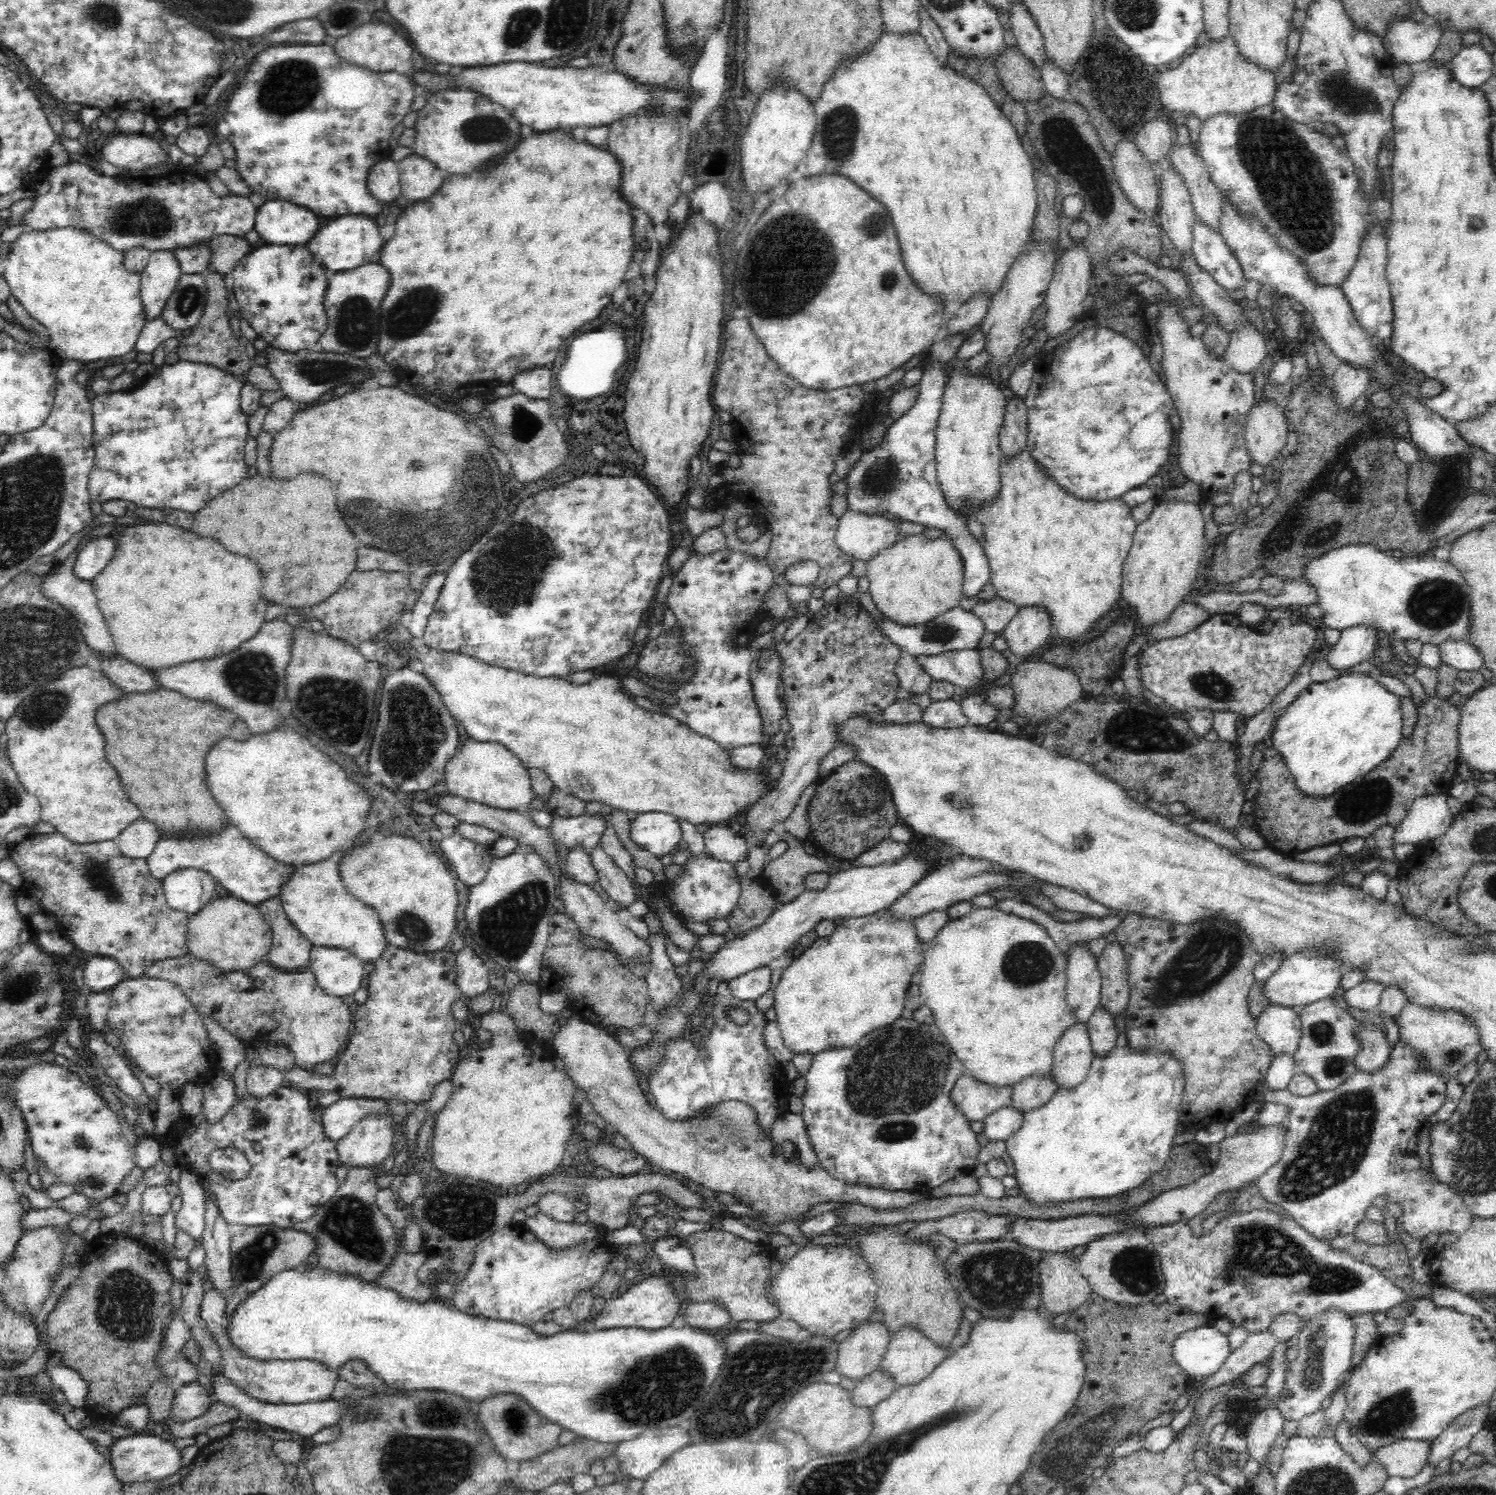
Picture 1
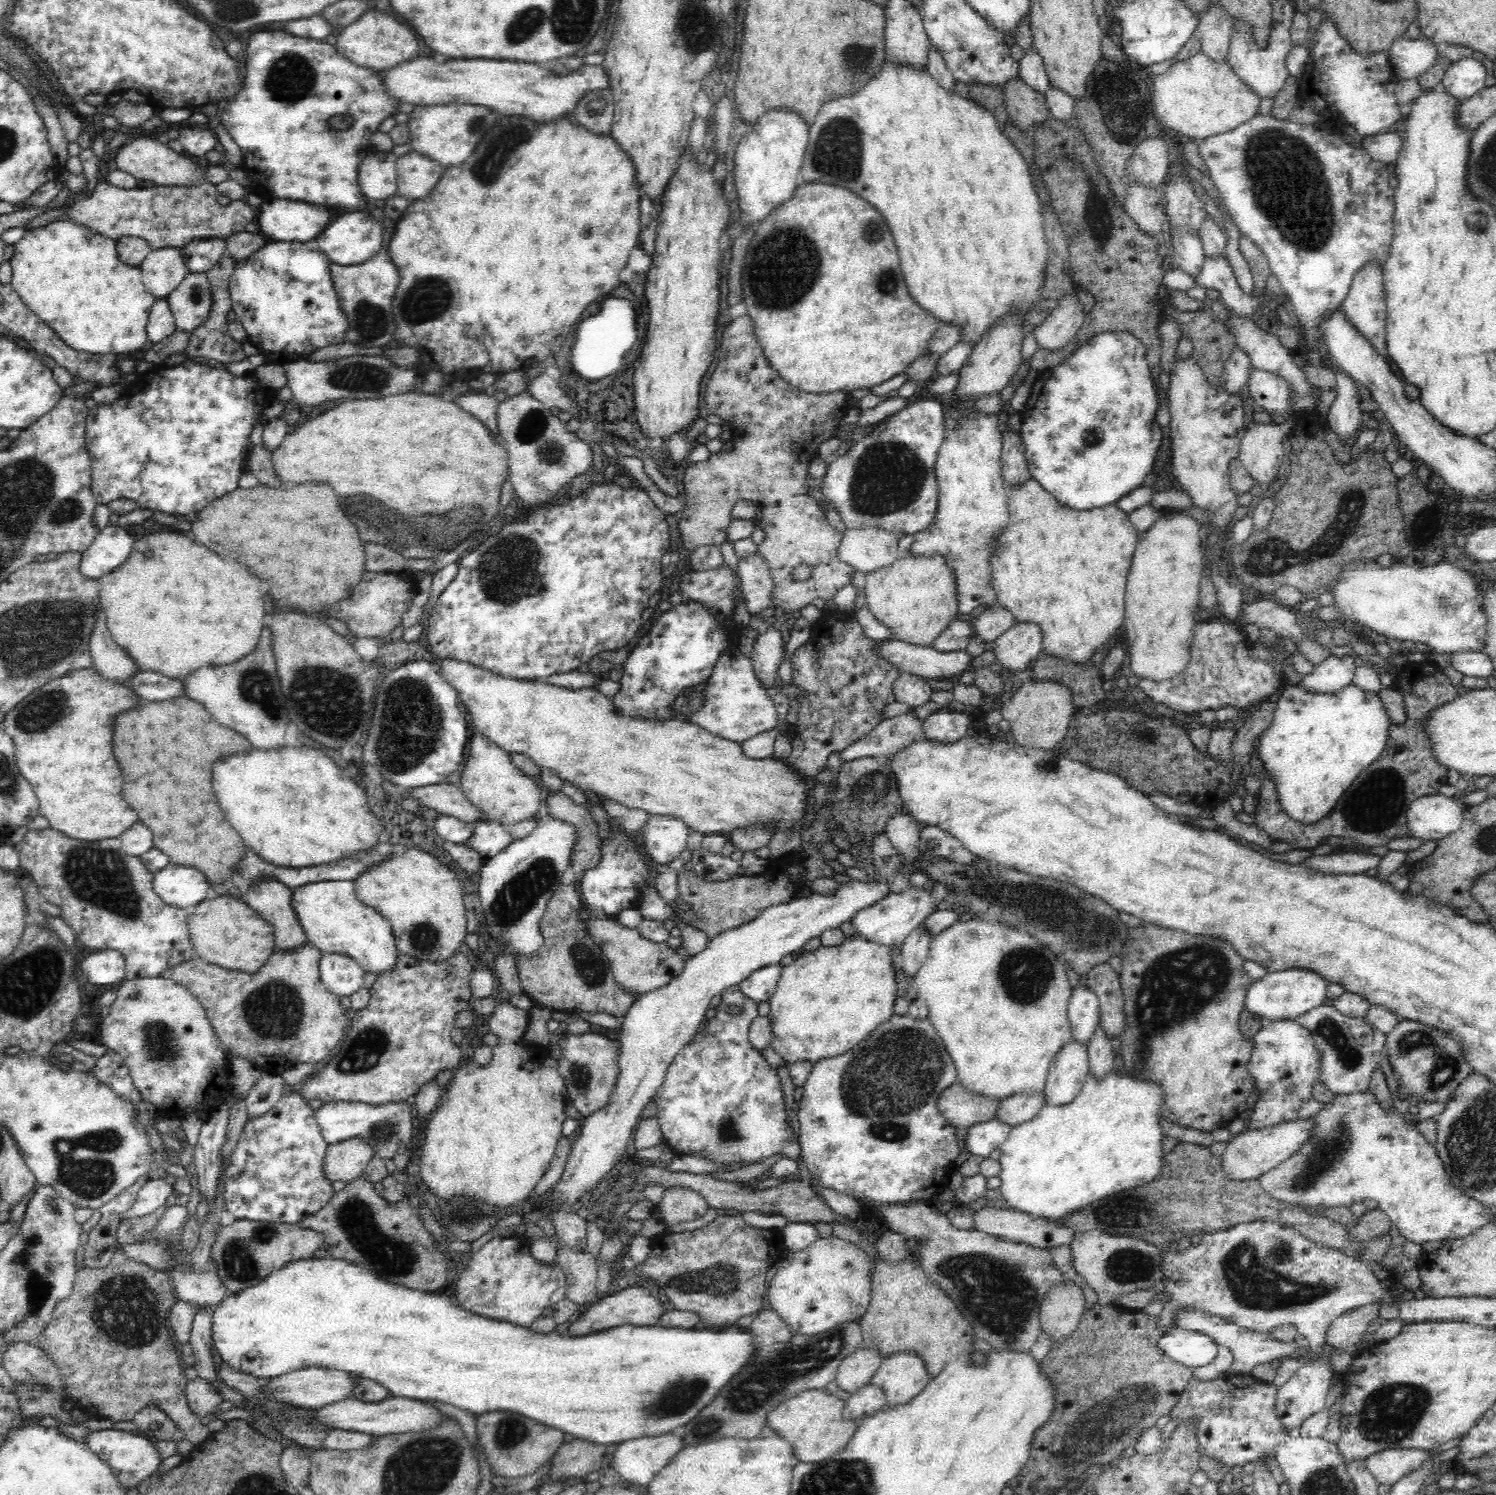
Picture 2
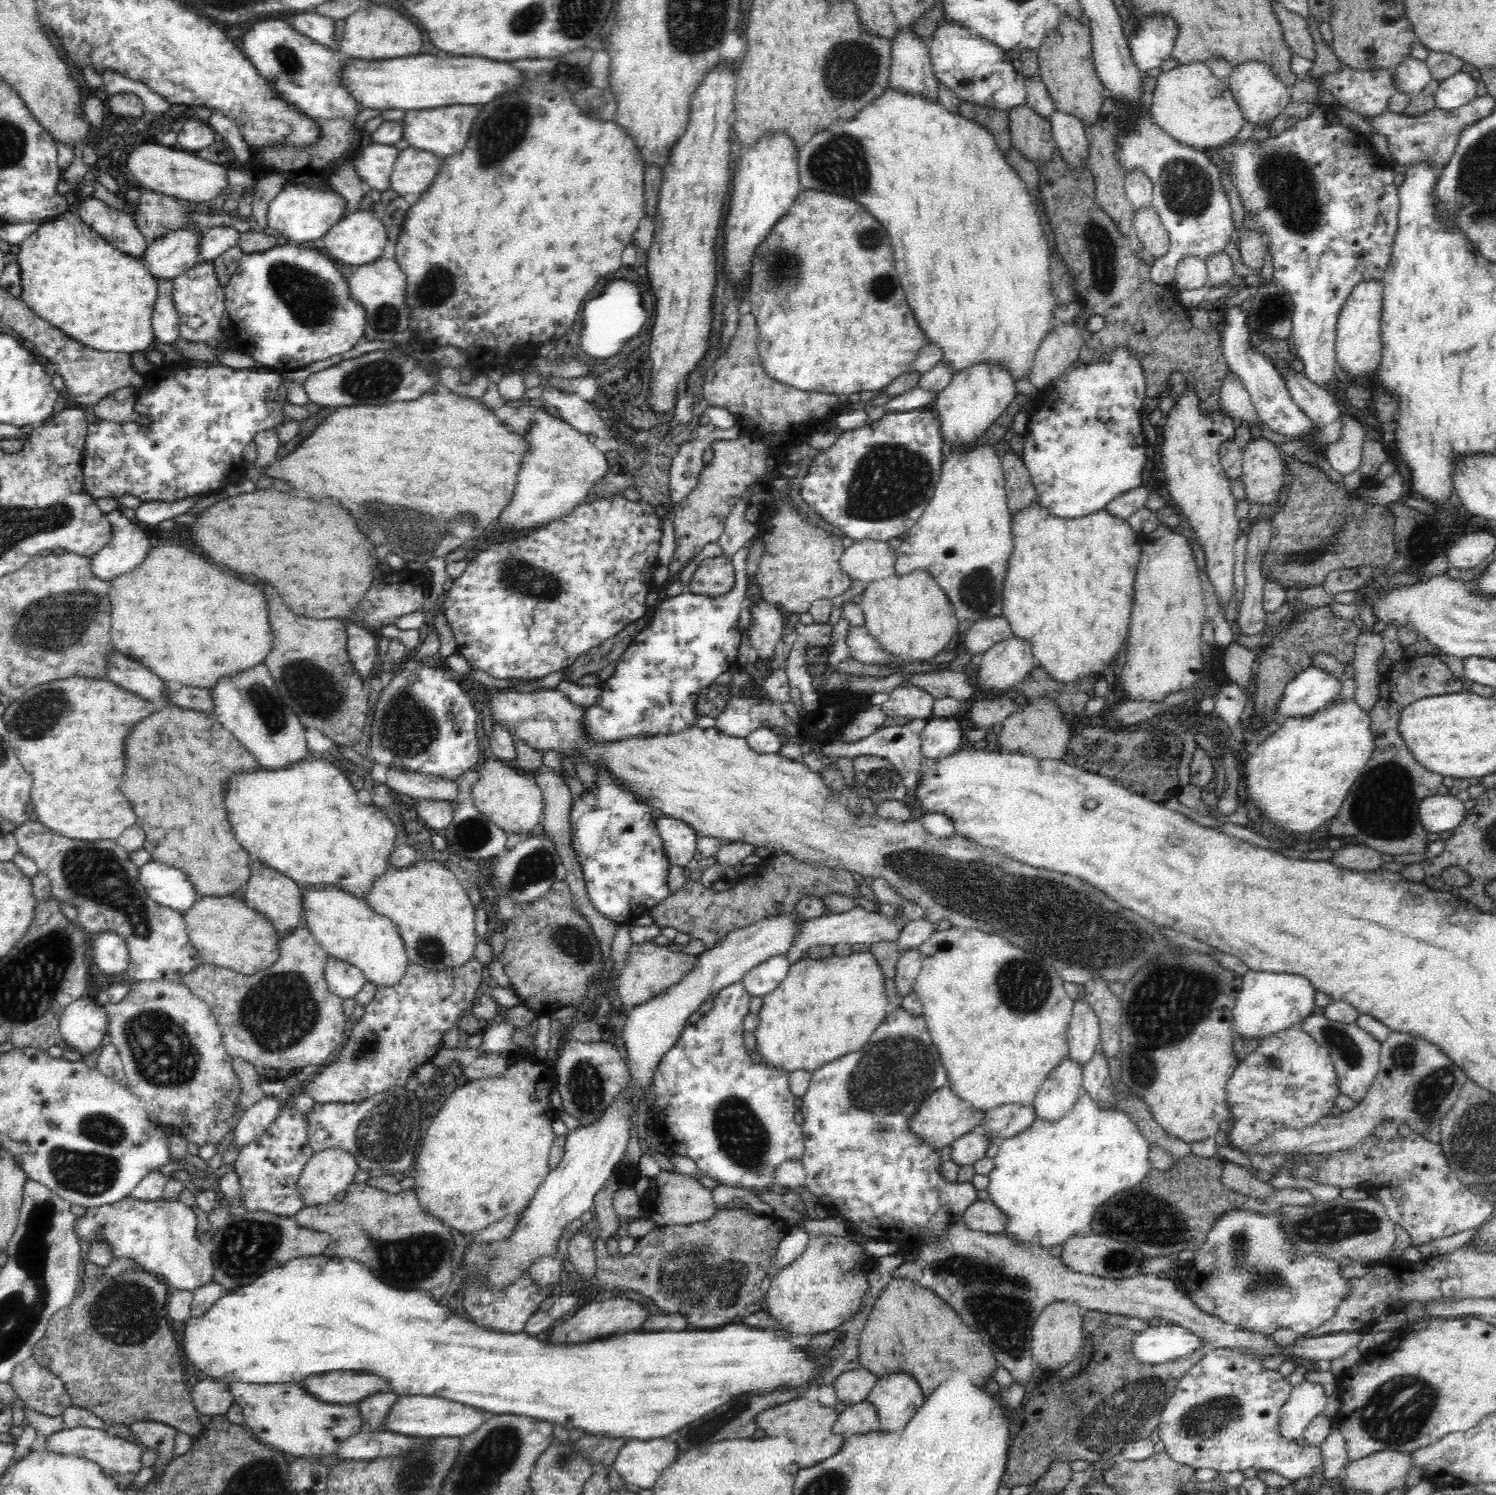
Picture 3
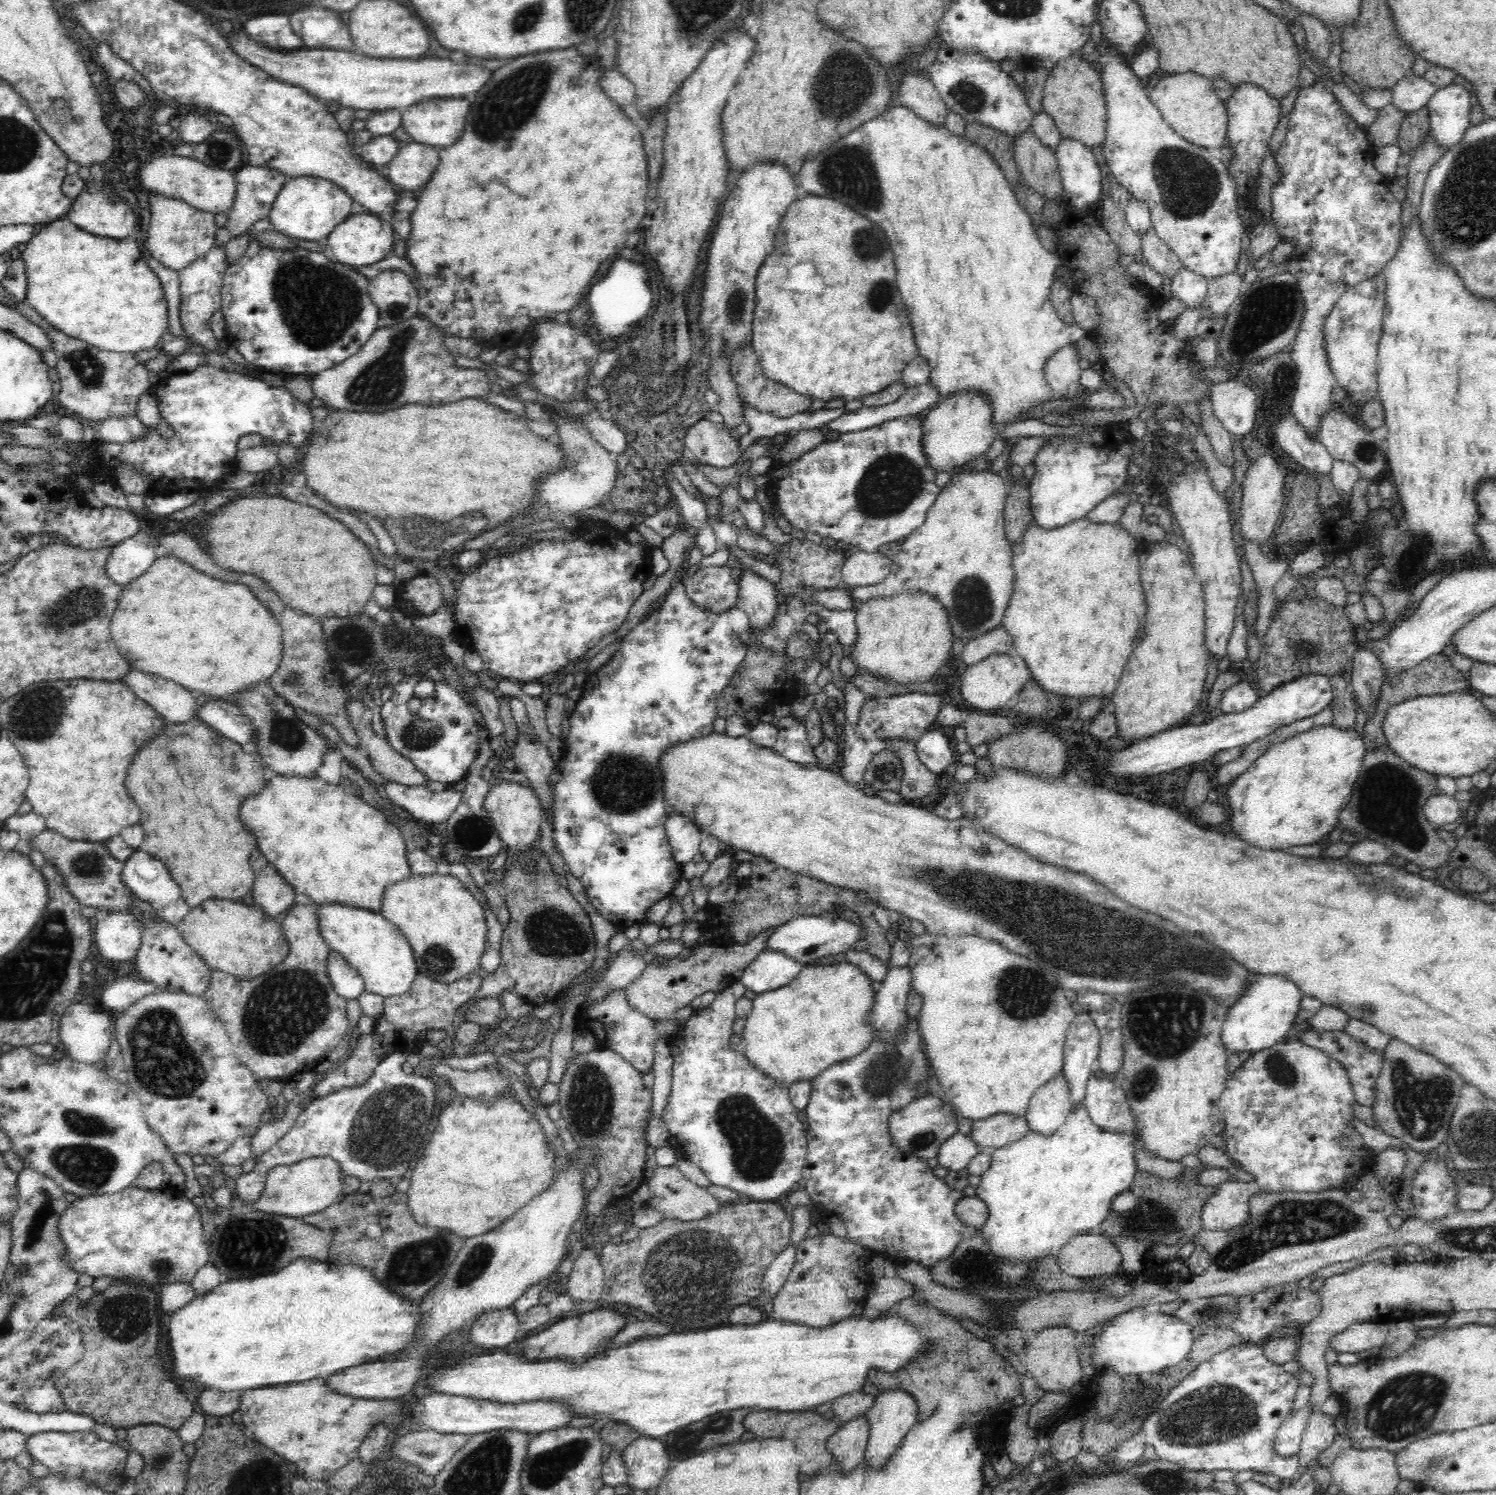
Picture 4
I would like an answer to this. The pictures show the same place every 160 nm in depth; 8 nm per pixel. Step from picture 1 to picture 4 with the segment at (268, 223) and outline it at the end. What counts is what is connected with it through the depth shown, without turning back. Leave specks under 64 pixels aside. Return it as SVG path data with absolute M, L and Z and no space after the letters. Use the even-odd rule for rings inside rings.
M315 176L290 178L277 194L269 221L276 231L288 237L325 242L334 228L351 216L352 204L353 199L335 182Z

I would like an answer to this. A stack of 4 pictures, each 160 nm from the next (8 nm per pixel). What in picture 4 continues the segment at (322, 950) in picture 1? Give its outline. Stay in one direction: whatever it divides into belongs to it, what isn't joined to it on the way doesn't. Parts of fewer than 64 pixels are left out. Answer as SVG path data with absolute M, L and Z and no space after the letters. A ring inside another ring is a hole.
M330 952L328 954L327 973L334 990L342 998L358 998L365 990L360 973L353 970L340 953Z

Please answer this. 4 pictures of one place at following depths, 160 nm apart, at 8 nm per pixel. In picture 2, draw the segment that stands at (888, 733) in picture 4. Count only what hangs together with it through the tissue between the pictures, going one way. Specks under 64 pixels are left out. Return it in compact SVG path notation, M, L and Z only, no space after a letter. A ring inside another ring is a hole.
M900 673L900 676L894 682L893 694L896 697L896 702L907 704L913 709L930 701L933 690L921 677Z

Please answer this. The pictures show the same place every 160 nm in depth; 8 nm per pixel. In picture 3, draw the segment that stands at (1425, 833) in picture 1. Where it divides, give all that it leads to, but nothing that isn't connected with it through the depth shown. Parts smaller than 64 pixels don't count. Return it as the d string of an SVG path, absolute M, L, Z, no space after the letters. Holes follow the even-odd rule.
M1430 796L1419 806L1422 827L1428 833L1442 833L1456 829L1465 818L1462 798L1450 796Z

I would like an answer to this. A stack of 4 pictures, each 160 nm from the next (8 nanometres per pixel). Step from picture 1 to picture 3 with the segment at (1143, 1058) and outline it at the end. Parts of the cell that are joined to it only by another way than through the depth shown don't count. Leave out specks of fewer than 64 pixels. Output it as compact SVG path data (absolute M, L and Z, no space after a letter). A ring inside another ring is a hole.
M1087 1092L1076 1100L1072 1109L1056 1122L1036 1119L1024 1132L1001 1141L993 1158L993 1170L987 1175L988 1199L1004 1213L1006 1226L1002 1234L1017 1243L1032 1243L1050 1249L1064 1244L1076 1232L1091 1226L1094 1213L1120 1190L1138 1186L1151 1170L1149 1142L1140 1136L1124 1112L1098 1110Z

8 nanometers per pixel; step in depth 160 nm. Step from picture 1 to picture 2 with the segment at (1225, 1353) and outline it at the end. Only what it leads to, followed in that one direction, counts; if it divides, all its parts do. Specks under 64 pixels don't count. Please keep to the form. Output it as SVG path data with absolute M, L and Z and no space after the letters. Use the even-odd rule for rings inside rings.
M1178 1328L1164 1334L1158 1347L1173 1361L1190 1368L1210 1364L1217 1353L1216 1343L1208 1335Z

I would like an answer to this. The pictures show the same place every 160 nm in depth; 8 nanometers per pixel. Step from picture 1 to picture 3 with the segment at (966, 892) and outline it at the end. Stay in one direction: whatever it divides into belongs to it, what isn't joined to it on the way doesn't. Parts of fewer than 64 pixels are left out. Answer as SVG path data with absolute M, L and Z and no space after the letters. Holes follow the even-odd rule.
M854 908L854 910L844 911L842 914L828 913L818 918L806 920L800 926L795 934L794 944L787 950L787 959L792 962L798 962L802 959L803 954L813 946L834 945L837 944L872 944L872 942L882 942L890 940L894 942L902 930L902 924L905 924L904 916L898 916L894 920L880 916L880 913L872 914L866 912L864 908Z

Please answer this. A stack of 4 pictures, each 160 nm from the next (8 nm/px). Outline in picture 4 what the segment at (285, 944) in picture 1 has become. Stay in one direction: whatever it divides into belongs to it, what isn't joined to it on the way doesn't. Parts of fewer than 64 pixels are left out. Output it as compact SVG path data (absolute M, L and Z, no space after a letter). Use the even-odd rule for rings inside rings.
M260 849L252 852L250 864L255 874L254 890L251 892L254 902L269 917L280 919L295 903L295 890L276 870L276 867L265 860Z

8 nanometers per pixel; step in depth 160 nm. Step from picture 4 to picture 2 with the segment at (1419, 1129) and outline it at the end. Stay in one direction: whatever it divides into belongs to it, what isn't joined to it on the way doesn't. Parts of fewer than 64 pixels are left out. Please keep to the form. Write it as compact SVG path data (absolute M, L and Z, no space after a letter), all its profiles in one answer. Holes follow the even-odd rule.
M1401 1019L1392 1033L1386 1035L1385 1047L1398 1093L1404 1095L1402 1101L1410 1102L1409 1108L1413 1103L1421 1108L1425 1104L1450 1102L1457 1086L1473 1074L1459 1044L1447 1032L1423 1026L1423 1023ZM1311 1117L1291 1120L1260 1130L1245 1129L1229 1140L1228 1147L1221 1156L1224 1173L1234 1180L1258 1179L1262 1174L1273 1170L1288 1158L1292 1158L1291 1156L1309 1141L1309 1132L1312 1126L1313 1119Z

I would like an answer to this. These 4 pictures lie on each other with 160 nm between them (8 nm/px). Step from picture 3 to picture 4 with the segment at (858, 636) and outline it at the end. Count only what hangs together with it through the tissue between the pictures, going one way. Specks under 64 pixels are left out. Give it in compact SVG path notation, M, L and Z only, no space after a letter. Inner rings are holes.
M806 602L804 606L806 615L818 616L819 621L826 622L828 631L837 634L840 644L850 647L856 642L855 611L829 610L816 602Z

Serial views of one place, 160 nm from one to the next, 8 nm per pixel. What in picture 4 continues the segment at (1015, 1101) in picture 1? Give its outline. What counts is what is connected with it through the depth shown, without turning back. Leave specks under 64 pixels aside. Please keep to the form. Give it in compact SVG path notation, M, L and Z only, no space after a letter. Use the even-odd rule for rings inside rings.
M999 1114L974 1121L968 1137L976 1143L979 1151L992 1152L993 1149L1024 1138L1028 1133L1025 1117Z

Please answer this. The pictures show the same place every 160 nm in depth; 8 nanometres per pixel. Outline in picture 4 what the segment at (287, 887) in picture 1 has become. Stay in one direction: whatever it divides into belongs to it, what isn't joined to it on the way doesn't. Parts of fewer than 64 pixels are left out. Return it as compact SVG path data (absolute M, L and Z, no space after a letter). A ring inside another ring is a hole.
M341 903L320 904L317 921L321 937L332 952L340 953L360 973L366 992L390 998L410 990L419 973L412 947L400 929L381 913Z

